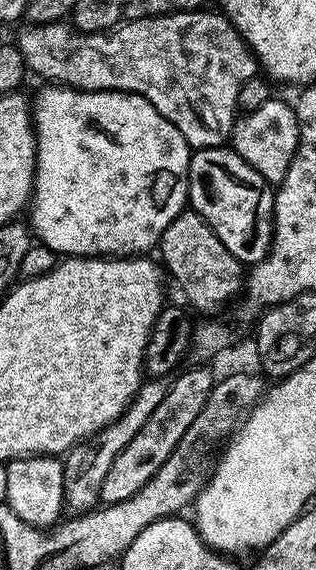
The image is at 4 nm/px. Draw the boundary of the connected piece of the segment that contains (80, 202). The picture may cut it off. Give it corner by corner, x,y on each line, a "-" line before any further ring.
45,87
41,89
31,101
33,111
33,128
37,135
37,170
33,176
33,196
31,204
28,206
27,224
31,230
32,236
40,244
46,245
55,255
64,255
65,257
115,257
124,259
138,255
148,254
148,249
156,250
158,248
163,231
180,213
186,212
187,202
189,200
189,159
191,150
189,144
183,139
181,134
173,124
143,95
134,93
120,93
119,91
87,91
84,93
81,89
71,89
68,87

